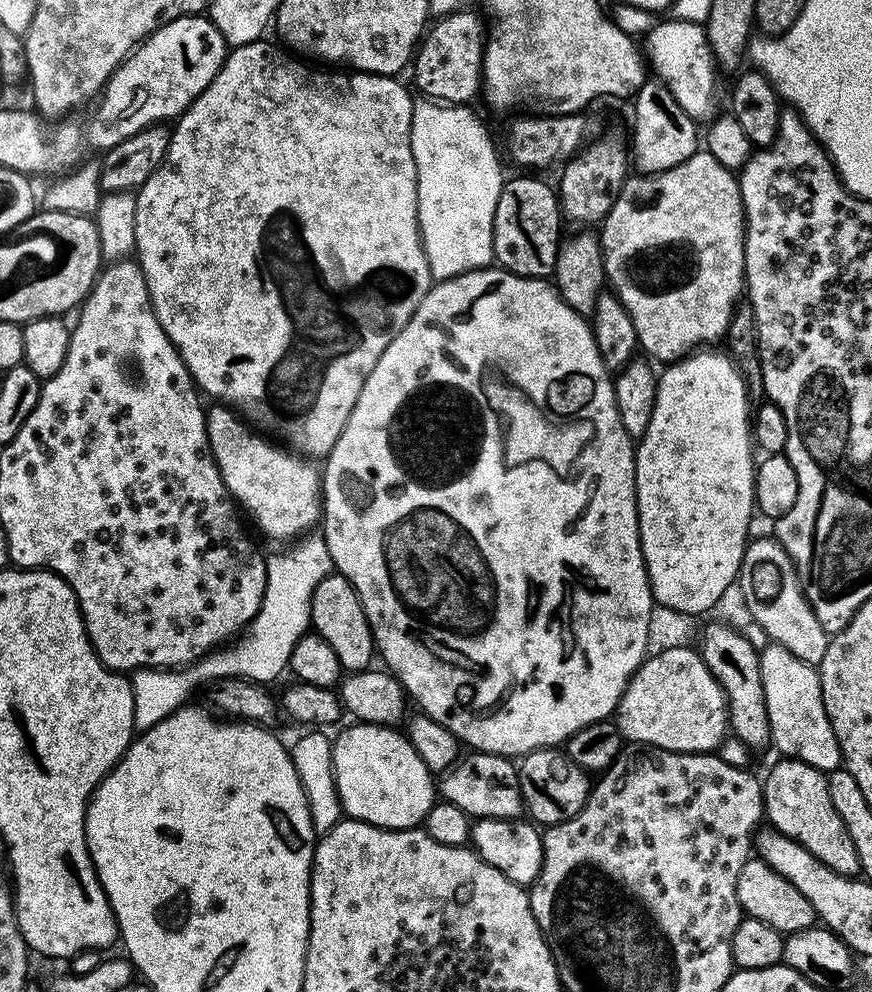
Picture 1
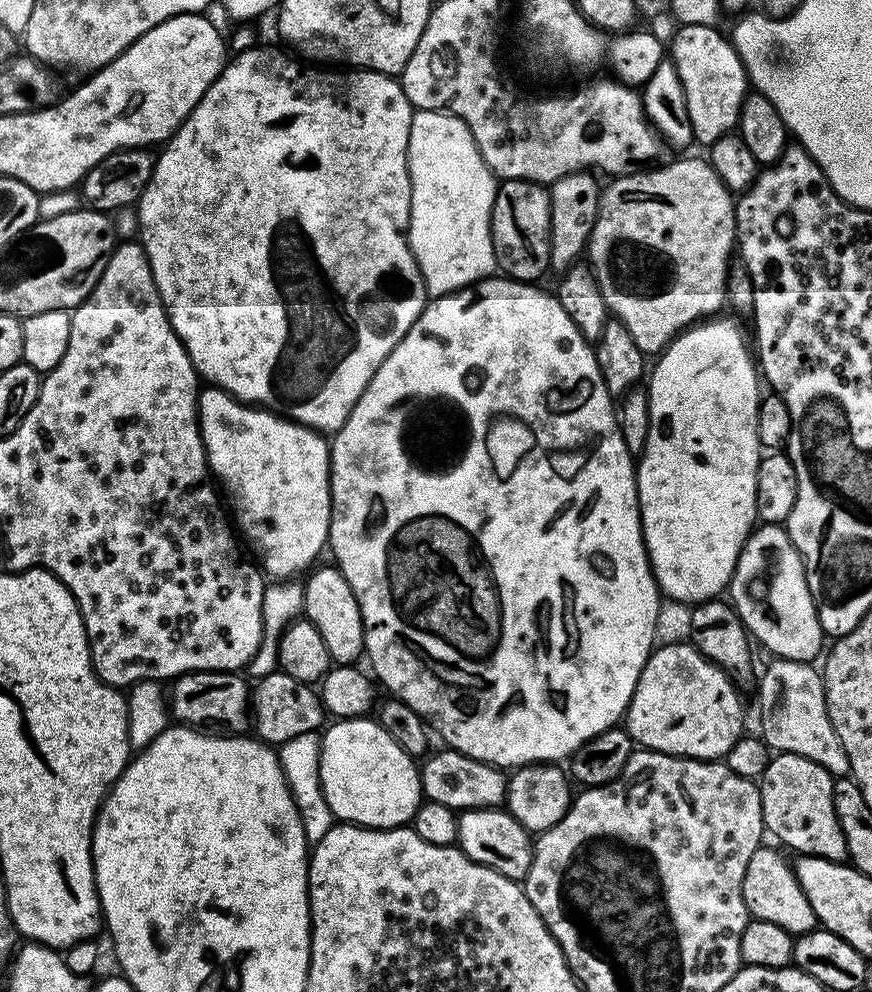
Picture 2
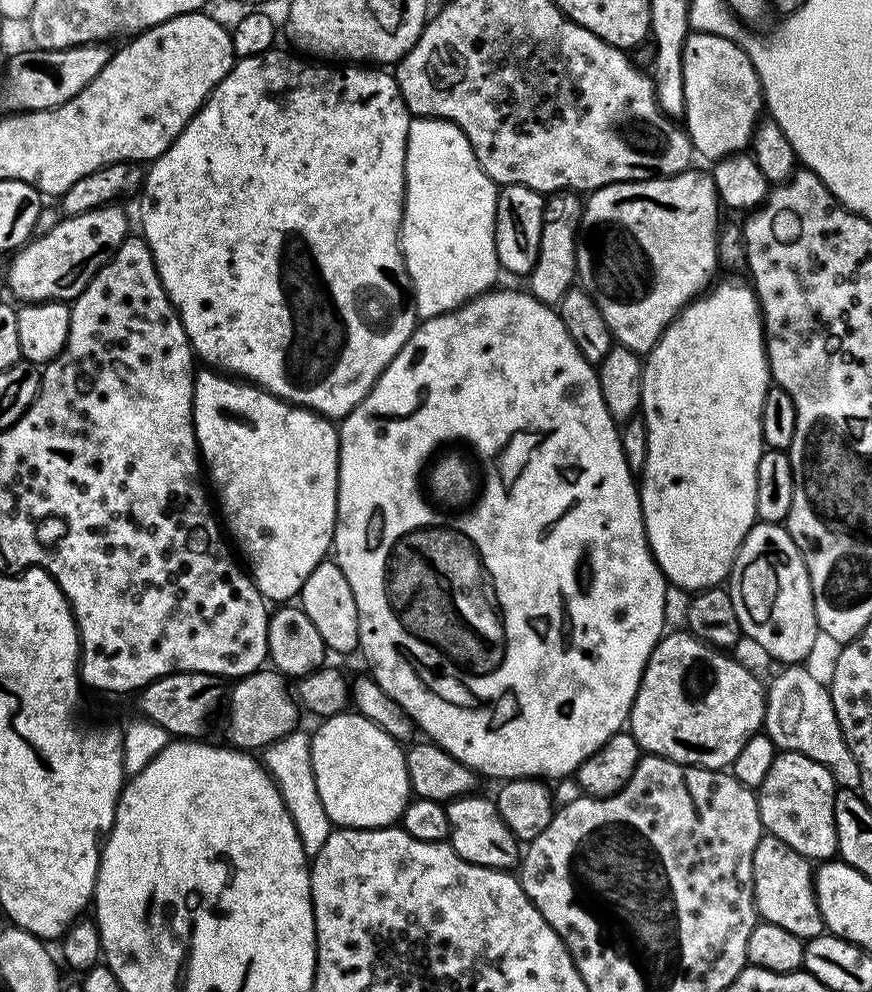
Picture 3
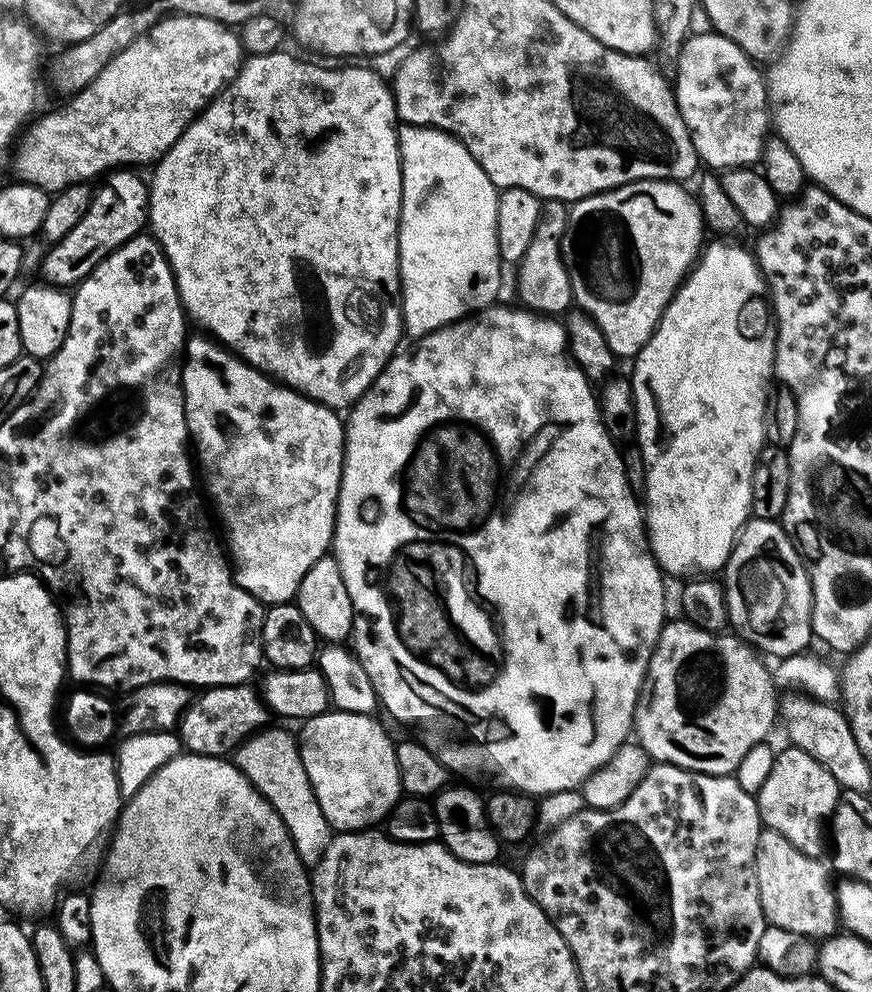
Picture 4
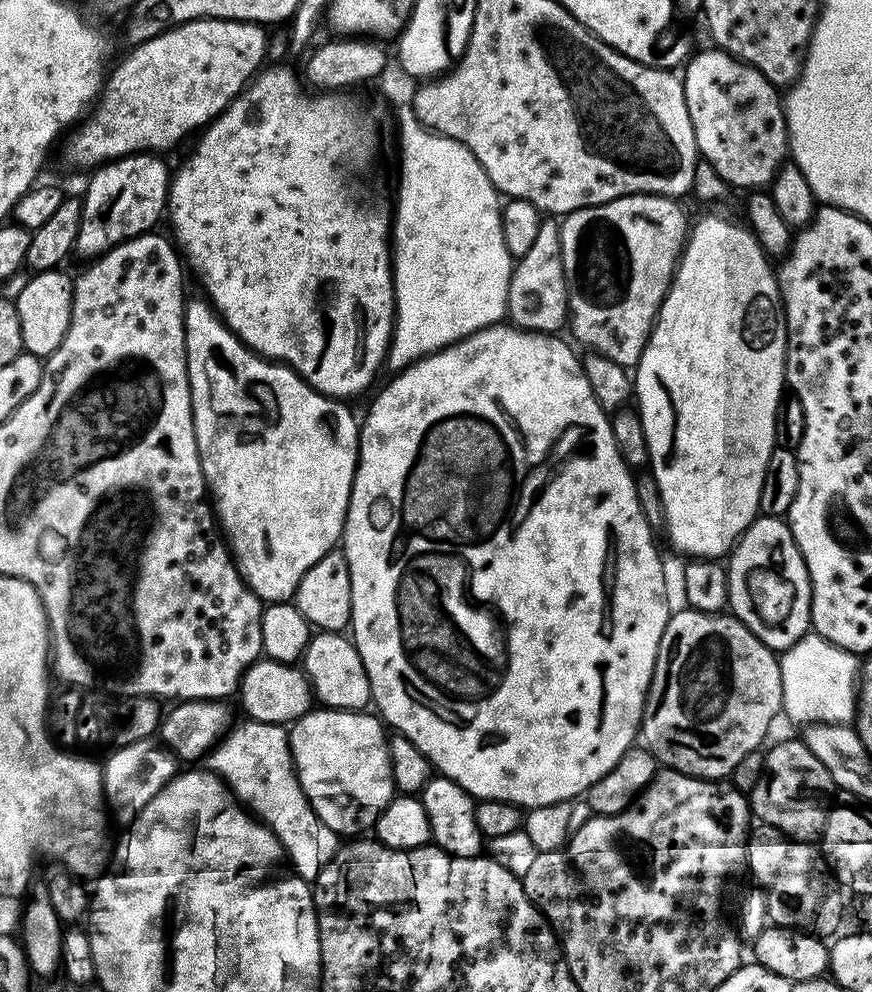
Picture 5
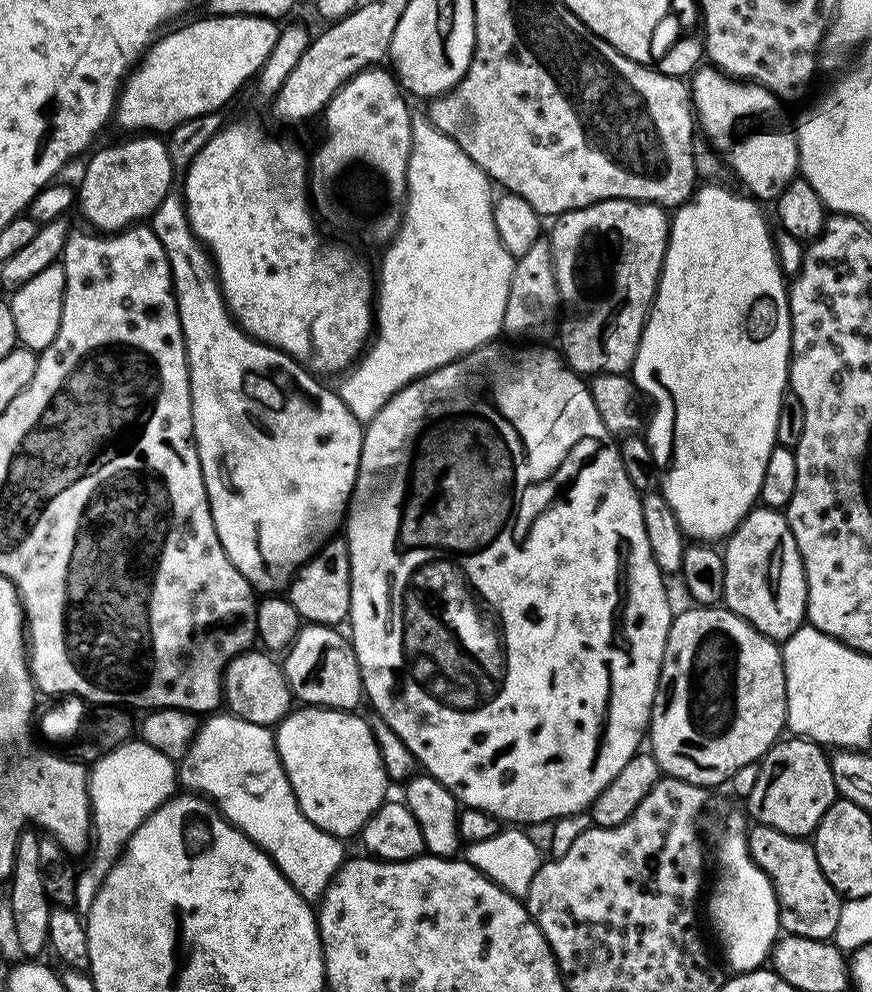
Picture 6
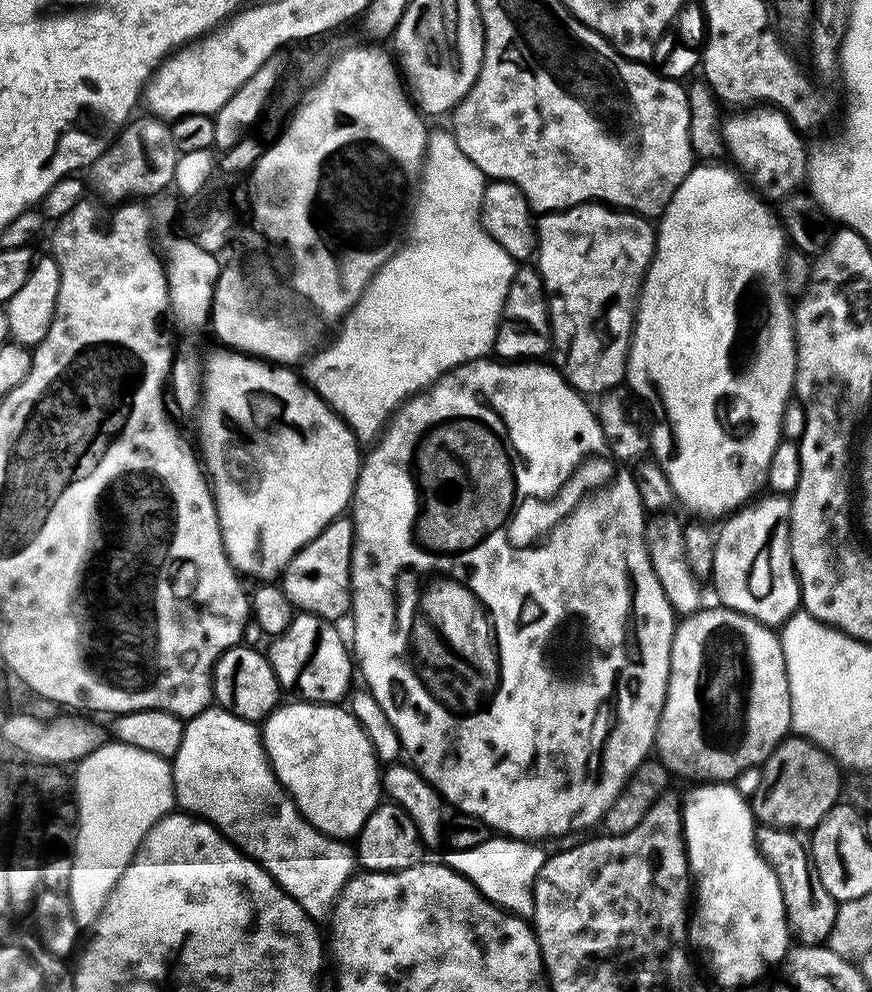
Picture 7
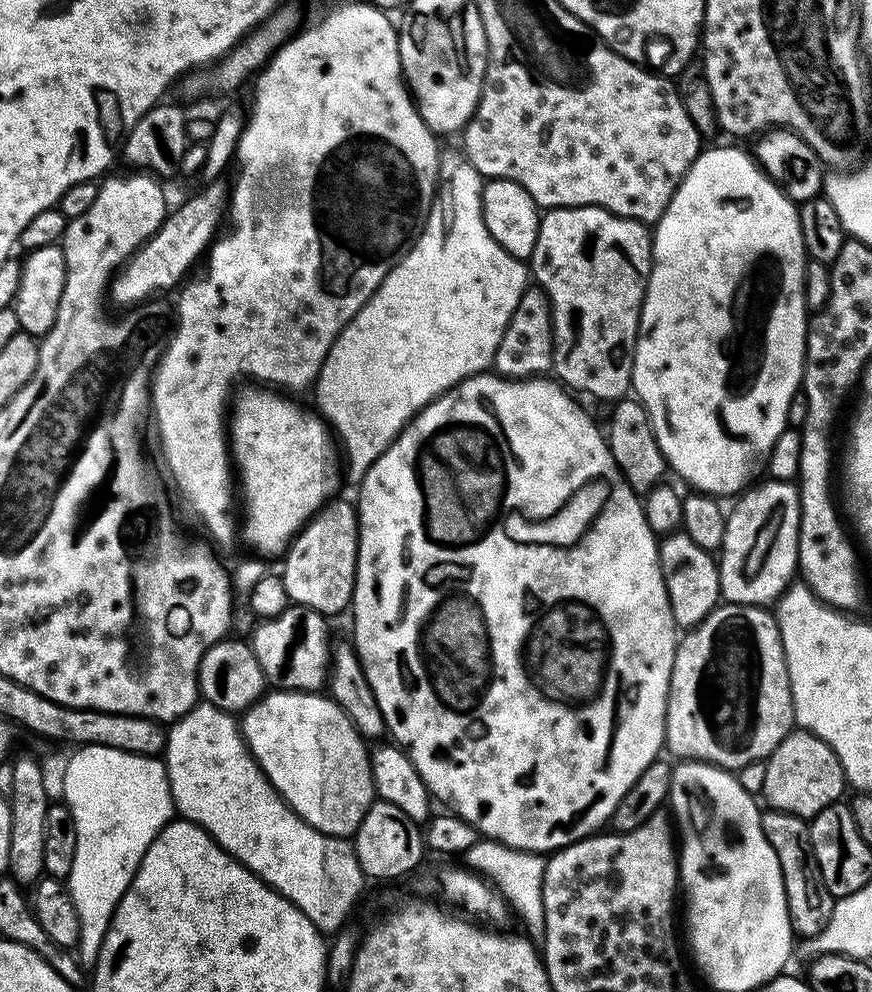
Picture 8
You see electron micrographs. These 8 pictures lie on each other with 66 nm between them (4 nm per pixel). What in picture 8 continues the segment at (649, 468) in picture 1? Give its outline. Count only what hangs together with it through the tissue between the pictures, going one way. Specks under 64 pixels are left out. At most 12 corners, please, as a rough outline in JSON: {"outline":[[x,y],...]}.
{"outline":[[705,147],[651,233],[631,391],[697,493],[802,388],[797,205]]}

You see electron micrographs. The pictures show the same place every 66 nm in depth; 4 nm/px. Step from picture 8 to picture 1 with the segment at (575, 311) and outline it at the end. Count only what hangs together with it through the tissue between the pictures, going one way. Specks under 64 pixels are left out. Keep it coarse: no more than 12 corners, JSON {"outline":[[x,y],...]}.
{"outline":[[735,171],[629,175],[598,235],[653,361],[725,335],[744,283]]}

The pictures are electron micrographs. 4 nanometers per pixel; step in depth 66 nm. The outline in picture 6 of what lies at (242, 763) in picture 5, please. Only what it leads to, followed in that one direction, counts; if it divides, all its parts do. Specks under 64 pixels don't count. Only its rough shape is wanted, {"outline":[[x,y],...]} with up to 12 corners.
{"outline":[[199,725],[178,768],[309,902],[346,859],[271,727]]}

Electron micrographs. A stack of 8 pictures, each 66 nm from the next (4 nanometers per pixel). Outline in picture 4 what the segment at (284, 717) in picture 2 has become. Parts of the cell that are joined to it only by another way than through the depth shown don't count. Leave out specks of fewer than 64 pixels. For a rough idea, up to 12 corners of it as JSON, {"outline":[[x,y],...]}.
{"outline":[[249,683],[205,689],[178,723],[185,751],[225,757],[268,723]]}

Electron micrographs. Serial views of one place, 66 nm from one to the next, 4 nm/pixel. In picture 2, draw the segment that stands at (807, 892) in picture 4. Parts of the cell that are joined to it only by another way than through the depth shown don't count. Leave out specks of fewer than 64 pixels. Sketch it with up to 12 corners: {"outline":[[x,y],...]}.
{"outline":[[768,846],[742,878],[751,919],[793,937],[818,921],[795,867]]}

